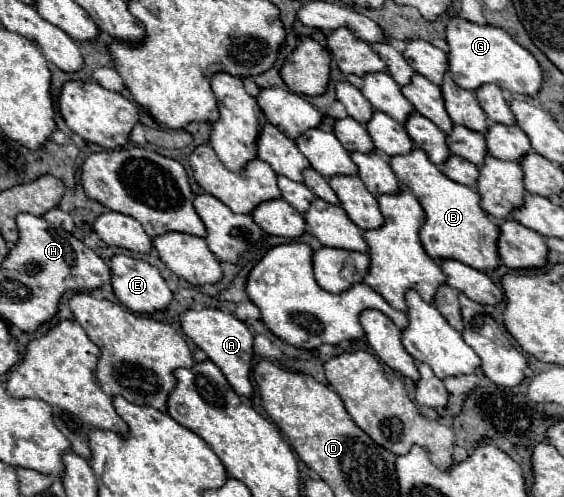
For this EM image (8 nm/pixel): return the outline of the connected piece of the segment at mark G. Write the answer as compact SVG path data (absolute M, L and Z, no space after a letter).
M454 16L454 18L448 20L448 26L446 26L446 42L450 46L450 50L448 50L448 70L454 78L454 82L458 82L458 86L462 86L466 90L476 90L482 84L496 84L496 86L506 88L510 92L534 96L542 86L542 68L536 62L536 58L526 48L516 44L512 40L512 36L508 32L504 32L502 28L496 28L496 26L490 26L490 24L480 26L480 24L468 22L460 16Z

